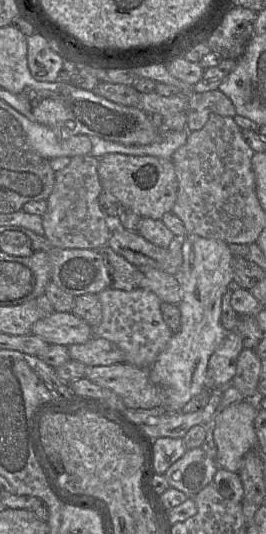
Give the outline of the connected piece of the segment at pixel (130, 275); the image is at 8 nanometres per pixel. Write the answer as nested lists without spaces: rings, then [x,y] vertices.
[[[103,246],[95,250],[103,256],[107,266],[110,275],[109,288],[130,291],[139,287],[141,272],[138,267],[115,253],[109,246]]]

